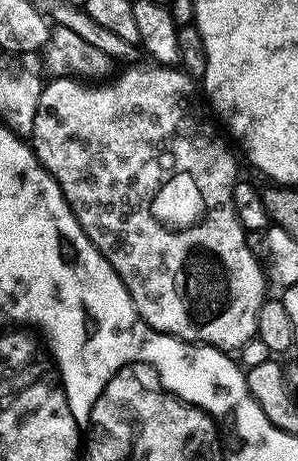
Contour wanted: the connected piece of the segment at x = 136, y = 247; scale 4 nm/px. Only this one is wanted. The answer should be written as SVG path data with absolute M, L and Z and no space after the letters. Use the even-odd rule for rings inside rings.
M129 67L117 77L117 81L108 83L86 83L81 79L54 77L42 88L39 95L39 107L35 110L35 127L31 138L31 148L39 159L39 163L52 175L55 183L59 183L59 191L63 191L63 199L71 207L79 227L91 239L91 243L115 267L115 275L123 279L127 291L137 308L138 315L152 329L166 333L180 341L192 341L194 345L210 345L226 351L240 351L243 343L247 343L257 335L257 320L261 305L267 299L265 285L267 274L259 260L258 254L247 247L245 229L237 217L233 207L233 186L239 180L237 161L231 150L225 146L223 138L217 134L218 126L208 121L196 109L199 85L188 73L177 67Z

